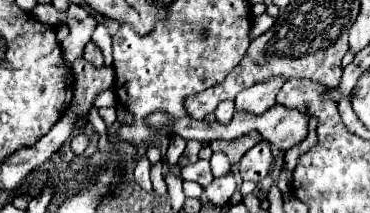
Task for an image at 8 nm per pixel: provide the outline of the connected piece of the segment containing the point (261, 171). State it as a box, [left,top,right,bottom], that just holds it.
[238,141,274,183]

